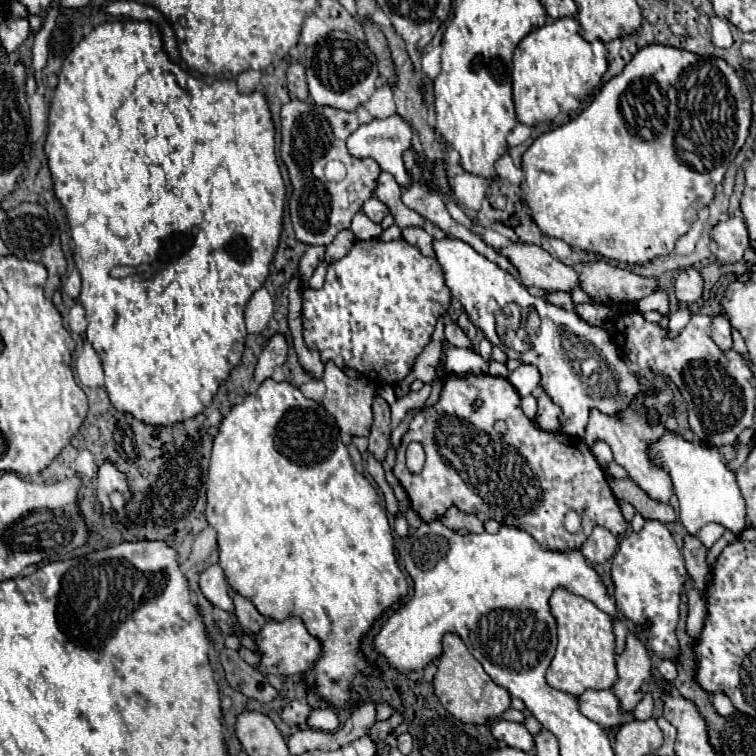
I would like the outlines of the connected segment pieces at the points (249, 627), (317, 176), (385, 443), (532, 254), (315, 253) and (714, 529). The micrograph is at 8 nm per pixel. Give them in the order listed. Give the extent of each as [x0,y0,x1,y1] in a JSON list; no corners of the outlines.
[[230,590,268,632],[280,100,380,246],[368,396,390,462],[502,244,580,292],[298,246,324,282],[698,524,726,548]]

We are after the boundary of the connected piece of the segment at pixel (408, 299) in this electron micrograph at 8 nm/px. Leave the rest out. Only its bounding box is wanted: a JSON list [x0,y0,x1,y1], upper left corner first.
[304,238,450,386]

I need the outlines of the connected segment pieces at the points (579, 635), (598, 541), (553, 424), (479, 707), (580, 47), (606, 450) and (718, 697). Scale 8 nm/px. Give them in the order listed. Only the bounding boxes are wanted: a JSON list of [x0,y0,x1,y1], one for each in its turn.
[[546,588,618,696],[580,526,618,564],[538,392,560,432],[434,634,510,724],[512,18,606,126],[592,440,612,466],[712,692,734,716]]

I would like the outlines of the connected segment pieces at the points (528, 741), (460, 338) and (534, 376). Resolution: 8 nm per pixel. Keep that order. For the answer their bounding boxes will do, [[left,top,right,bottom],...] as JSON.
[[492,720,534,752],[446,322,474,348],[508,364,540,396]]

